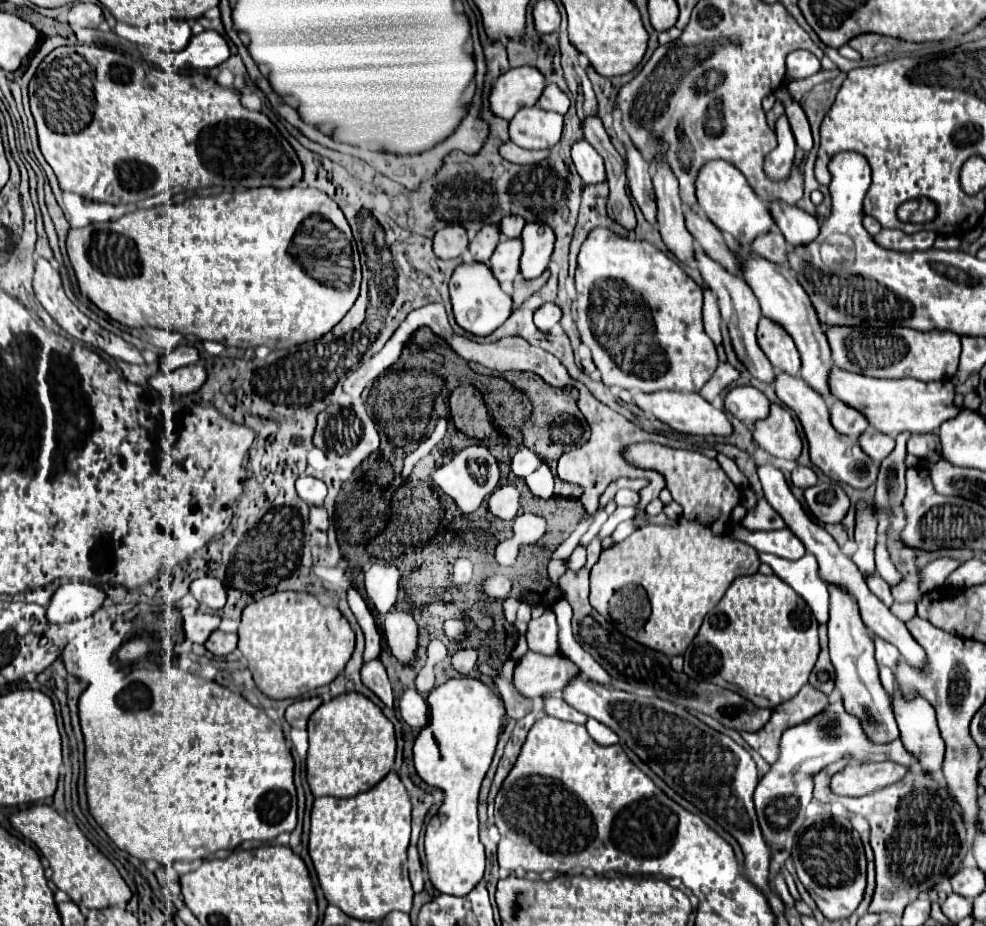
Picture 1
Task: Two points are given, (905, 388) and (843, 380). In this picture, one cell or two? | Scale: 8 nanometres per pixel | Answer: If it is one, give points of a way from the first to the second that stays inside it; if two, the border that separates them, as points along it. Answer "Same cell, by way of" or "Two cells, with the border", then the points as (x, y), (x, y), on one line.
Same cell, by way of (874, 385)

